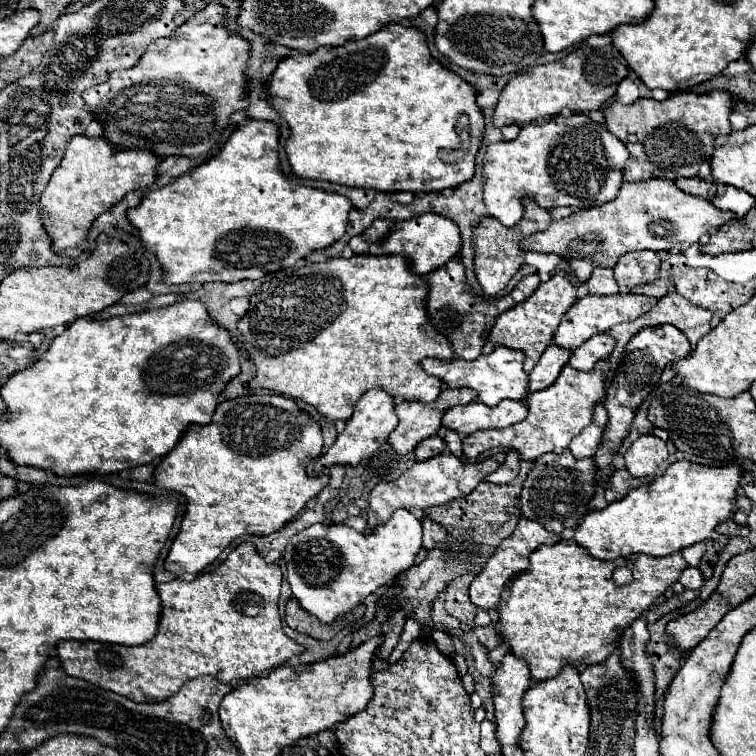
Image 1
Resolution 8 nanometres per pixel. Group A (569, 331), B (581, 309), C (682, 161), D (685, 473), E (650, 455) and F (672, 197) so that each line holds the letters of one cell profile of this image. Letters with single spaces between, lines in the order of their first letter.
A B
C
D
E
F

